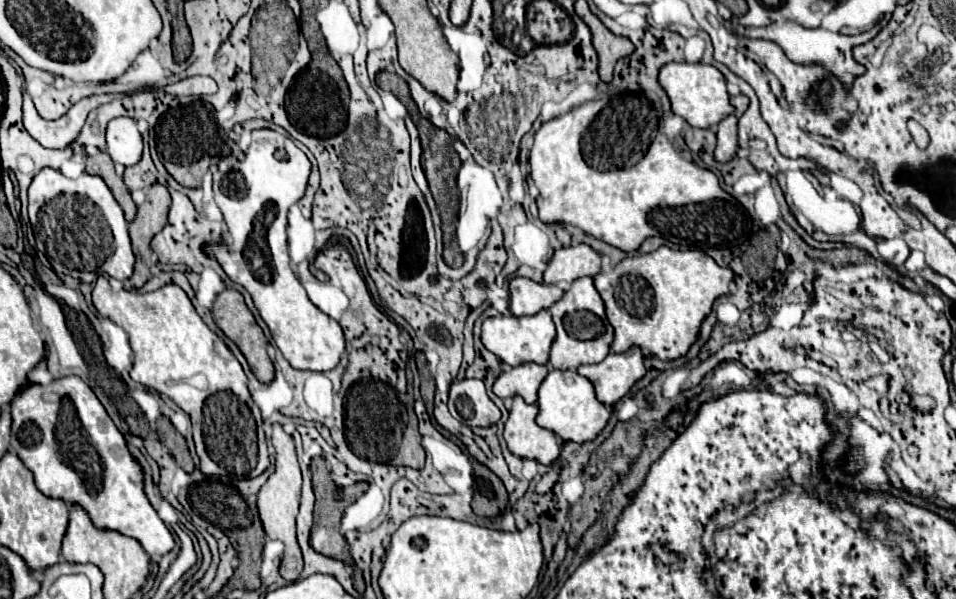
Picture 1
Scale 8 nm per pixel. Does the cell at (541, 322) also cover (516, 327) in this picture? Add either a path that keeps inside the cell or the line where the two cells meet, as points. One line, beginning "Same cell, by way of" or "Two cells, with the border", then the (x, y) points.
Same cell, by way of (516, 328)

